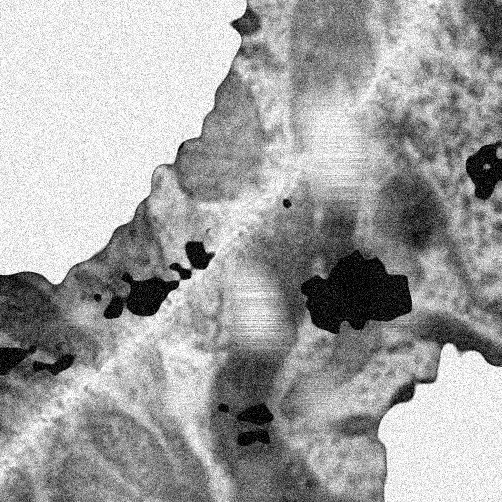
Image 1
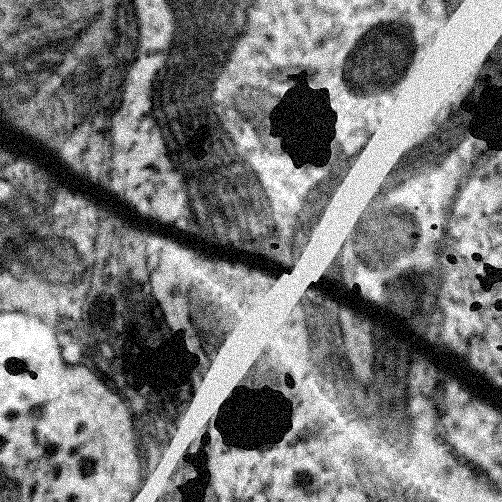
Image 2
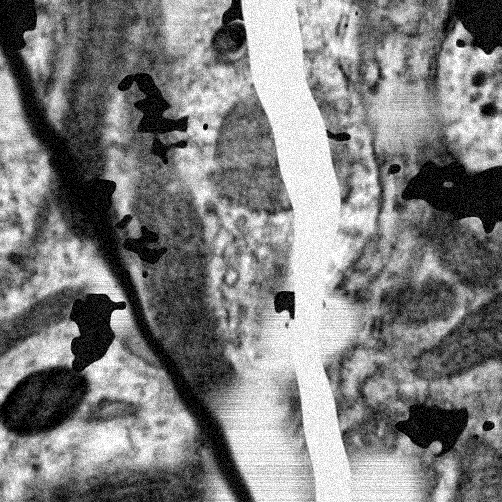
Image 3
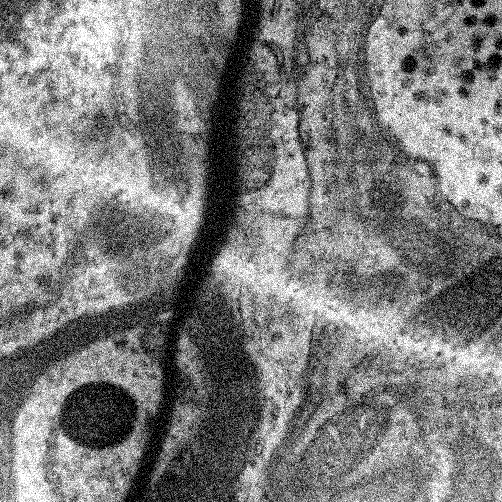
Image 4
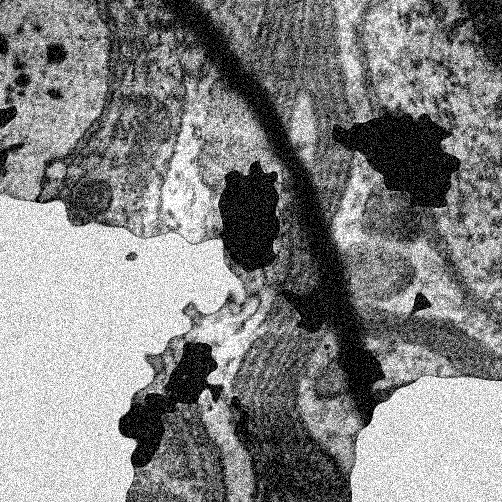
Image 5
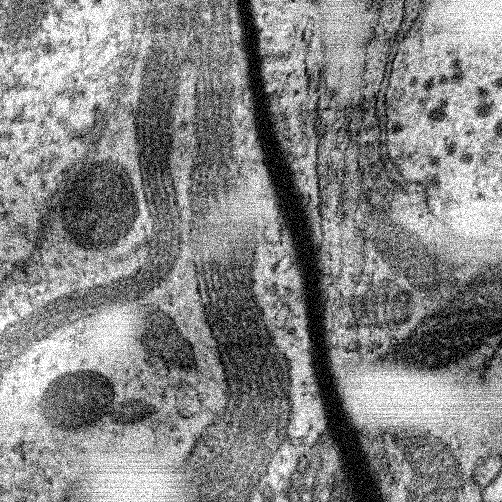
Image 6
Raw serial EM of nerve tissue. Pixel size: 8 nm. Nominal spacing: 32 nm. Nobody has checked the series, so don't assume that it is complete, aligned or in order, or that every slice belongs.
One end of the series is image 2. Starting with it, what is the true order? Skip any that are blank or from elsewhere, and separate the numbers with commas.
2, 5, 1, 4, 3, 6

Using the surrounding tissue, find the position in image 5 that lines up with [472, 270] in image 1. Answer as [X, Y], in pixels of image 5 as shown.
[469, 266]

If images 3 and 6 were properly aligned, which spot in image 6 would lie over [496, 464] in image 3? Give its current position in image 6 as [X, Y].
[453, 467]

